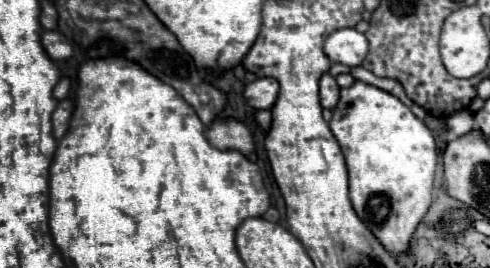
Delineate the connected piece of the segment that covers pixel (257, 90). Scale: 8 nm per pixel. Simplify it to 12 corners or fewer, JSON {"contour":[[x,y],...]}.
{"contour":[[274,78],[246,84],[244,98],[256,110],[270,110],[278,96]]}

